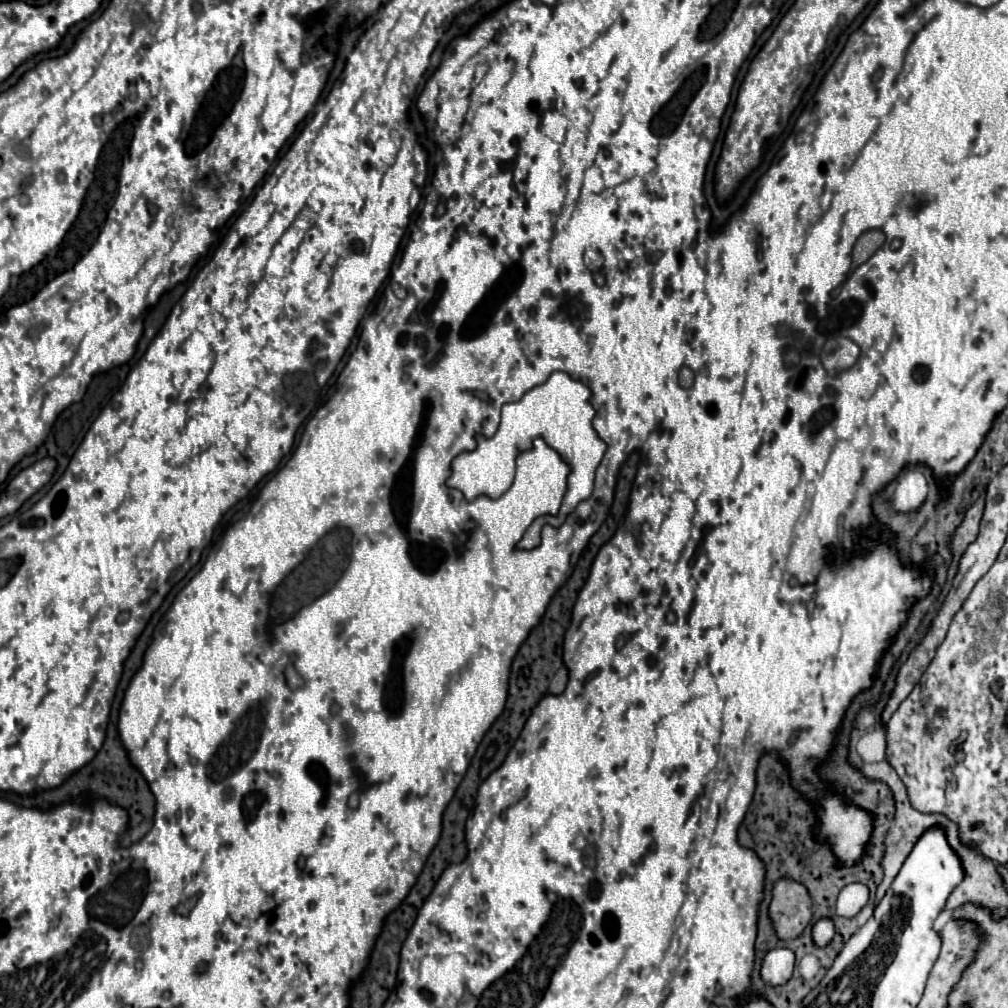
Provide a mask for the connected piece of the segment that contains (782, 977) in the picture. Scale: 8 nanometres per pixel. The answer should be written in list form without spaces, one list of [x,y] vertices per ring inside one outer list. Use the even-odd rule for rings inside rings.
[[[775,947],[765,953],[761,965],[761,979],[765,985],[785,985],[795,971],[795,953],[787,947]],[[775,977],[775,981],[771,979]]]

